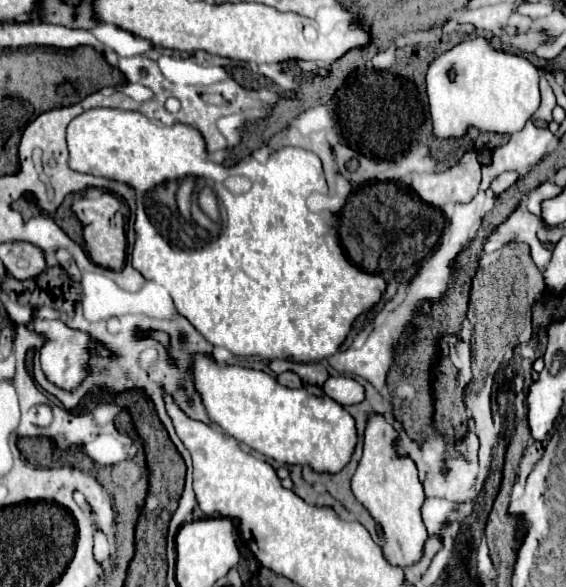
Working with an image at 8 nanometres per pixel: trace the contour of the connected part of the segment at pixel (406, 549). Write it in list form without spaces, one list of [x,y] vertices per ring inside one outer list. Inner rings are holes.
[[[372,413],[368,417],[364,429],[364,453],[352,477],[352,493],[382,527],[384,559],[390,565],[404,569],[422,559],[428,533],[422,521],[422,505],[426,499],[424,487],[418,477],[416,463],[408,455],[398,453],[398,439],[398,431],[388,423],[384,415]]]

